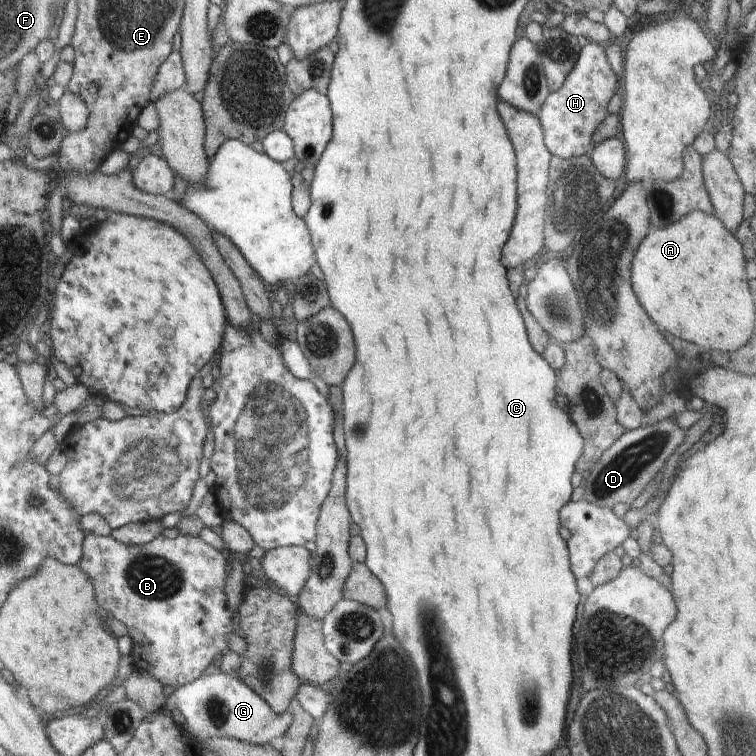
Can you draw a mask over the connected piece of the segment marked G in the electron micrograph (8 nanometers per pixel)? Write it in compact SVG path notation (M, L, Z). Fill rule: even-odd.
M222 671L206 674L177 688L167 698L164 709L170 712L177 709L186 719L184 730L196 739L228 737L260 746L283 737L293 722L290 711L285 710L282 714L272 712L267 702L252 688L238 677Z

